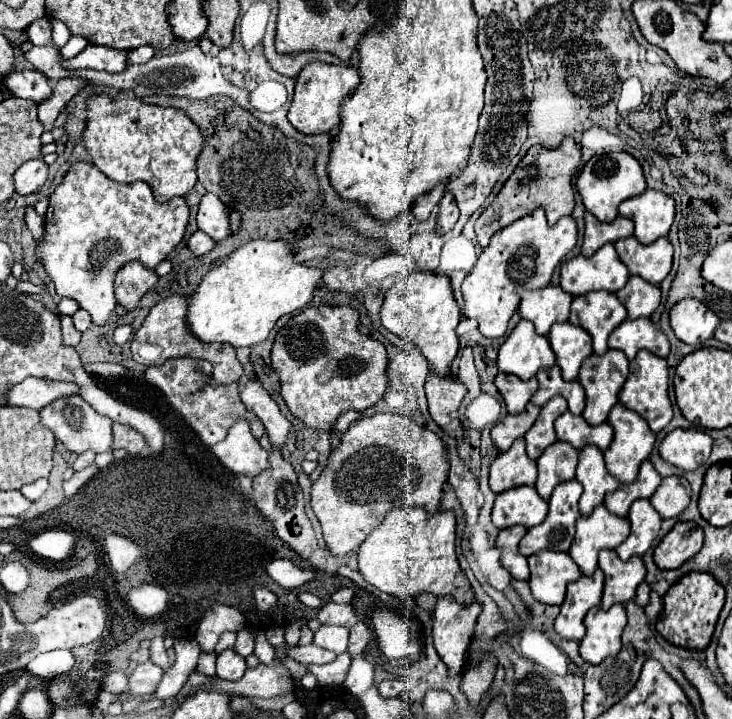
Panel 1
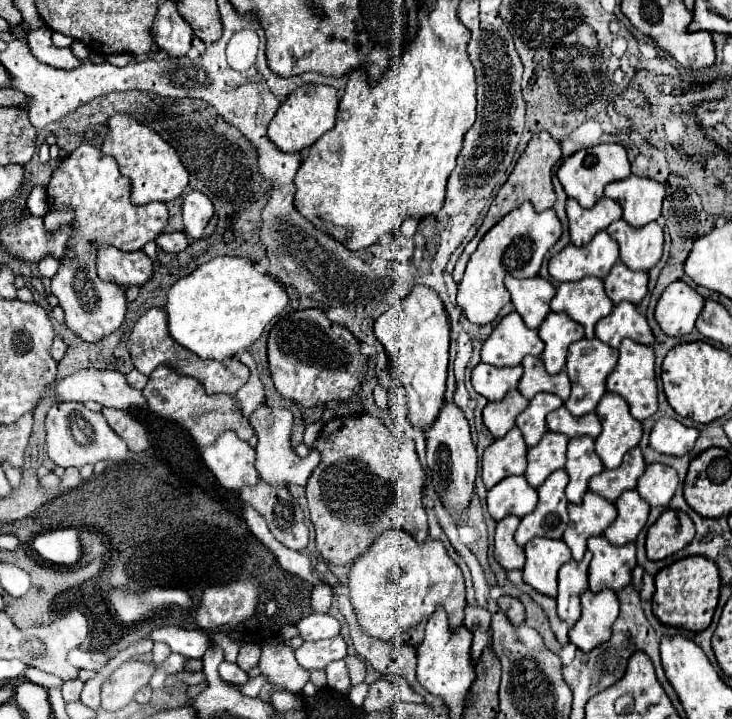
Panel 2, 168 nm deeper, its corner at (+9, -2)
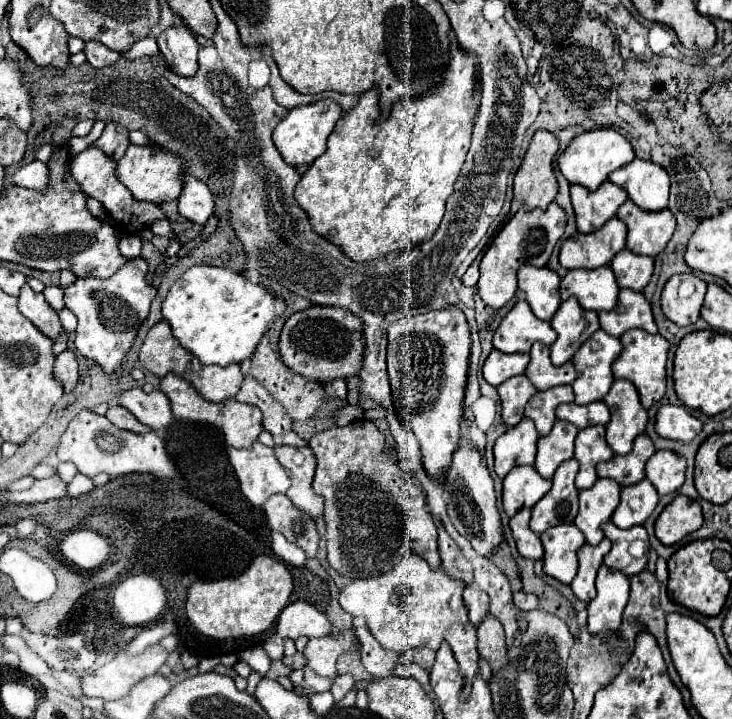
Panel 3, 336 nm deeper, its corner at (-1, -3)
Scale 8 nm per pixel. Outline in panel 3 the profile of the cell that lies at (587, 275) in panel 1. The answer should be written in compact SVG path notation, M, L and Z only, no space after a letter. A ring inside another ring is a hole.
M613 216L607 224L603 224L603 228L597 228L595 232L575 232L571 238L567 238L561 246L559 262L567 270L609 266L611 258L625 248L625 236L627 226L617 216Z

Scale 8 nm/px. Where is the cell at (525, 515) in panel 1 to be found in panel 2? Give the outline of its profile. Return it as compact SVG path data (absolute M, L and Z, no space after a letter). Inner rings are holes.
M513 475L487 491L487 509L495 521L501 521L507 515L525 517L537 507L537 501L537 491L529 487L523 475Z

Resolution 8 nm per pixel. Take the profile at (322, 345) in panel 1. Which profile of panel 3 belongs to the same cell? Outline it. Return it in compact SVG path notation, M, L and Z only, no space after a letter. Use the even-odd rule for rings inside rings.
M311 306L295 312L283 324L279 352L289 368L313 382L329 384L335 378L355 376L361 370L363 360L363 320L355 318L355 314L345 308L335 306Z

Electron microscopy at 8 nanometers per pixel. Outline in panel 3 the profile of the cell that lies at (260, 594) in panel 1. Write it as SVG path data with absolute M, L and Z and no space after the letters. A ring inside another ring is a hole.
M297 600L297 602L291 602L281 612L275 626L275 634L265 640L263 648L271 660L279 660L285 640L297 640L299 636L307 636L307 638L325 636L325 634L331 634L331 630L333 626L323 612L319 612L315 606L307 602Z

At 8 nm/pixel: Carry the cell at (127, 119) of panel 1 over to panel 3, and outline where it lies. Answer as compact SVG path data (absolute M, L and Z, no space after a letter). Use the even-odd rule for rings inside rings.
M129 146L125 156L117 162L117 178L131 190L133 198L139 202L151 202L151 204L163 204L179 198L181 184L181 172L183 160L175 156L173 152L167 152L159 146Z

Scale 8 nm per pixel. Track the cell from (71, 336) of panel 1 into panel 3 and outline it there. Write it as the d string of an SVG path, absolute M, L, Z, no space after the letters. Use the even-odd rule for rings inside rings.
M65 350L55 358L53 374L63 384L65 392L73 392L73 388L79 382L79 364L77 364L77 358L71 350Z

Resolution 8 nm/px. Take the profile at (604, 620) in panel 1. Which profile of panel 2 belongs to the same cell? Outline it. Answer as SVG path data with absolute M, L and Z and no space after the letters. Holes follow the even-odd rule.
M609 589L593 595L585 591L581 595L581 619L569 631L569 641L577 645L577 649L589 653L593 647L609 641L611 627L619 615L617 595Z

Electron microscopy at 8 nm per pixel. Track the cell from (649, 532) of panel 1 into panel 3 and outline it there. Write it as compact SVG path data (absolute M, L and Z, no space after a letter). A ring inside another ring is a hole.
M643 478L639 484L635 484L635 488L621 488L621 502L613 512L611 520L619 528L643 524L655 510L657 500L659 496L655 492L655 486L647 478Z

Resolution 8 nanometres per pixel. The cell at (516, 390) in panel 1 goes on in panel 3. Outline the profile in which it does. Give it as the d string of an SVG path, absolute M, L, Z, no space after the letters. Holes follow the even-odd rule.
M491 350L483 364L483 376L491 386L499 386L511 376L523 374L529 364L529 354L505 354L499 350Z

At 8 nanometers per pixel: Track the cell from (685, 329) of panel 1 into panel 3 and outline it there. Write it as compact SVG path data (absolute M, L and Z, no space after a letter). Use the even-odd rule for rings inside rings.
M679 274L667 280L661 292L663 314L677 326L689 326L699 320L707 284L695 274Z

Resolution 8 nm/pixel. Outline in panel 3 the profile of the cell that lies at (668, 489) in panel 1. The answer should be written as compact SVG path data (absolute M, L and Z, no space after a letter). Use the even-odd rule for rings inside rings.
M657 450L645 466L647 480L657 488L659 496L677 492L685 482L683 456L673 450Z

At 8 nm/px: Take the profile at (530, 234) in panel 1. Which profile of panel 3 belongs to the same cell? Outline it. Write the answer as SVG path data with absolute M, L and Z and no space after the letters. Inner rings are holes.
M551 202L547 210L519 208L519 212L493 238L491 246L487 248L479 264L481 278L477 282L477 292L483 296L483 300L495 310L505 306L515 296L517 290L517 268L521 264L545 266L553 252L553 246L563 236L565 226L567 226L567 214L555 202Z

